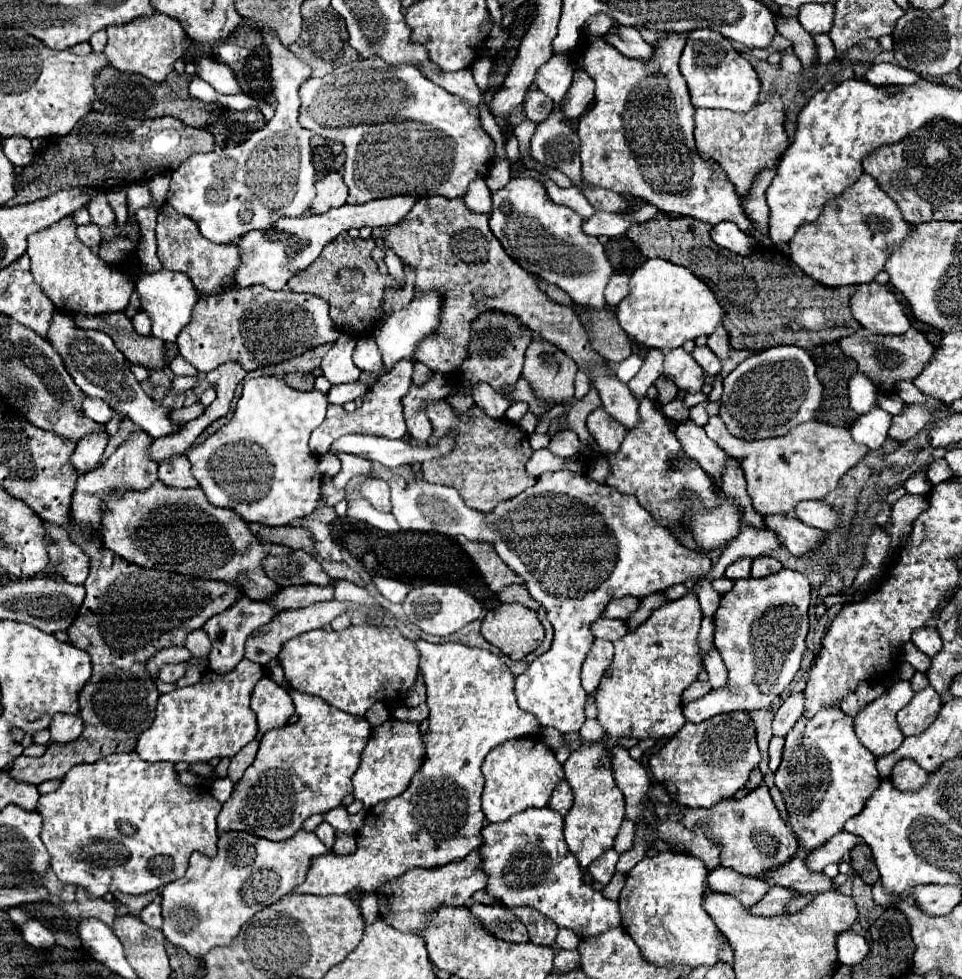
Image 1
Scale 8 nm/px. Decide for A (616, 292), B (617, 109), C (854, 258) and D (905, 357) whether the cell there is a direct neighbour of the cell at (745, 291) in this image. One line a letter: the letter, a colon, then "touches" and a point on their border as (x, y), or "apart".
A: apart
B: touches (695, 218)
C: touches (816, 280)
D: touches (849, 333)

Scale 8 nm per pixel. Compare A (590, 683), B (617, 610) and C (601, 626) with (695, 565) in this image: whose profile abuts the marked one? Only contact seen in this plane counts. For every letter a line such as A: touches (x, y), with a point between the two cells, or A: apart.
A: touches (581, 667)
B: touches (619, 598)
C: touches (592, 630)

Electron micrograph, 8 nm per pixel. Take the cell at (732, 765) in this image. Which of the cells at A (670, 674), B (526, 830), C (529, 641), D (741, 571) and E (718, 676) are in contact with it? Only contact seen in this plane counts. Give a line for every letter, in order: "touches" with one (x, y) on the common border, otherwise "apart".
A: touches (677, 731)
B: apart
C: apart
D: apart
E: apart

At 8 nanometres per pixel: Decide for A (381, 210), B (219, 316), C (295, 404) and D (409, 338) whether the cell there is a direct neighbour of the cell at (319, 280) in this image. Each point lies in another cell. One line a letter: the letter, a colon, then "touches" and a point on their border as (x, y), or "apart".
A: touches (316, 258)
B: touches (322, 299)
C: apart
D: touches (375, 329)

